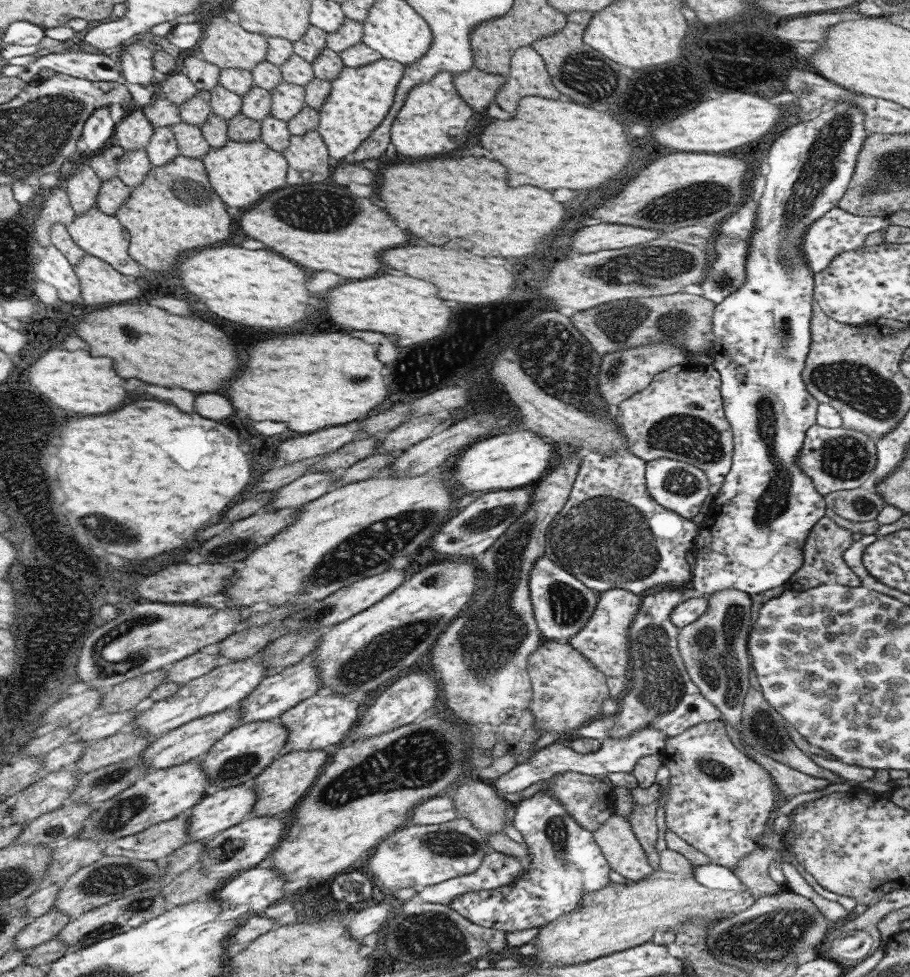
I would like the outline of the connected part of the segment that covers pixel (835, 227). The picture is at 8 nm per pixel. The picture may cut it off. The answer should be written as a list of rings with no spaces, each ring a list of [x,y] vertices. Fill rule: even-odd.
[[[837,206],[831,208],[825,215],[820,216],[803,234],[801,240],[801,252],[803,252],[803,258],[807,260],[809,269],[814,272],[820,272],[824,270],[832,259],[849,250],[859,249],[866,236],[871,232],[878,232],[882,228],[886,228],[890,225],[890,219],[883,219],[880,217],[865,217],[855,214],[850,214],[848,211],[842,210]]]

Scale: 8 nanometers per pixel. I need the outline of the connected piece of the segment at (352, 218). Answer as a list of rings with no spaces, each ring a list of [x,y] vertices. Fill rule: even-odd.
[[[330,182],[306,183],[303,185],[289,185],[268,193],[257,205],[246,209],[240,218],[242,232],[254,240],[264,242],[268,248],[276,250],[284,258],[290,258],[310,270],[330,270],[338,272],[348,280],[362,280],[366,277],[378,276],[382,262],[380,252],[386,248],[404,246],[410,236],[394,224],[394,220],[384,214],[376,204],[368,198],[358,198],[346,192],[342,185]]]

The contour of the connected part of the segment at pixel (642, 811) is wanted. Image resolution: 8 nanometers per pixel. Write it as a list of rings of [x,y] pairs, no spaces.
[[[652,802],[652,805],[640,806],[633,804],[632,814],[629,817],[629,824],[632,827],[634,835],[639,844],[647,854],[649,865],[653,869],[660,867],[659,852],[656,852],[654,846],[658,842],[658,824],[656,824],[656,811],[659,802]]]

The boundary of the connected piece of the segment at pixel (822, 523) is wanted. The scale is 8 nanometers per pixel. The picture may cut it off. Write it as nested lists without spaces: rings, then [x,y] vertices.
[[[821,518],[811,528],[807,541],[803,545],[803,563],[801,569],[796,571],[782,586],[784,589],[805,591],[809,588],[816,588],[823,584],[842,584],[842,586],[857,587],[861,580],[852,572],[852,569],[843,559],[844,551],[854,542],[853,532],[838,526],[831,518]]]

